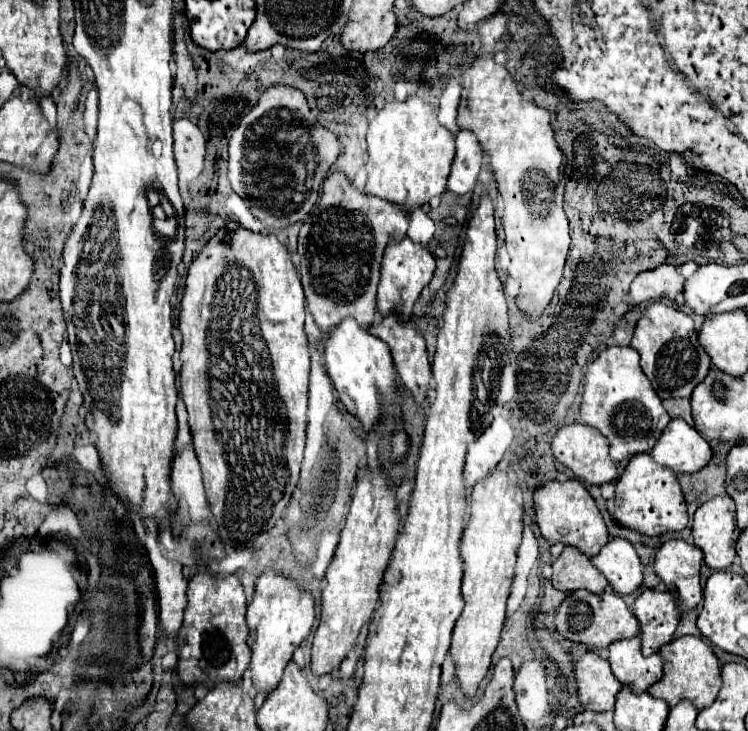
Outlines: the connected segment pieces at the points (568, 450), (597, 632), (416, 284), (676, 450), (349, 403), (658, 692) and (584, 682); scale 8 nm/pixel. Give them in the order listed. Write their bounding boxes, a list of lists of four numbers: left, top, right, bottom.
[[551,422,617,486],[555,590,641,648],[377,238,435,316],[651,418,711,472],[323,316,399,430],[649,636,721,710],[575,650,621,710]]

